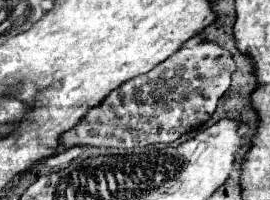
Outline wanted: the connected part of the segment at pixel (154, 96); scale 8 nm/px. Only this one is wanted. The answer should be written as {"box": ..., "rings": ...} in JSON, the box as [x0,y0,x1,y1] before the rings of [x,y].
{"box":[58,40,236,152],"rings":[[[204,40],[192,48],[182,48],[170,58],[166,58],[162,64],[152,68],[148,74],[124,82],[120,88],[112,90],[98,106],[90,108],[74,128],[70,128],[60,136],[58,152],[74,146],[108,146],[118,150],[130,150],[152,144],[170,144],[178,140],[182,134],[200,128],[212,116],[218,100],[230,88],[234,70],[236,70],[234,56],[216,42]]]}

